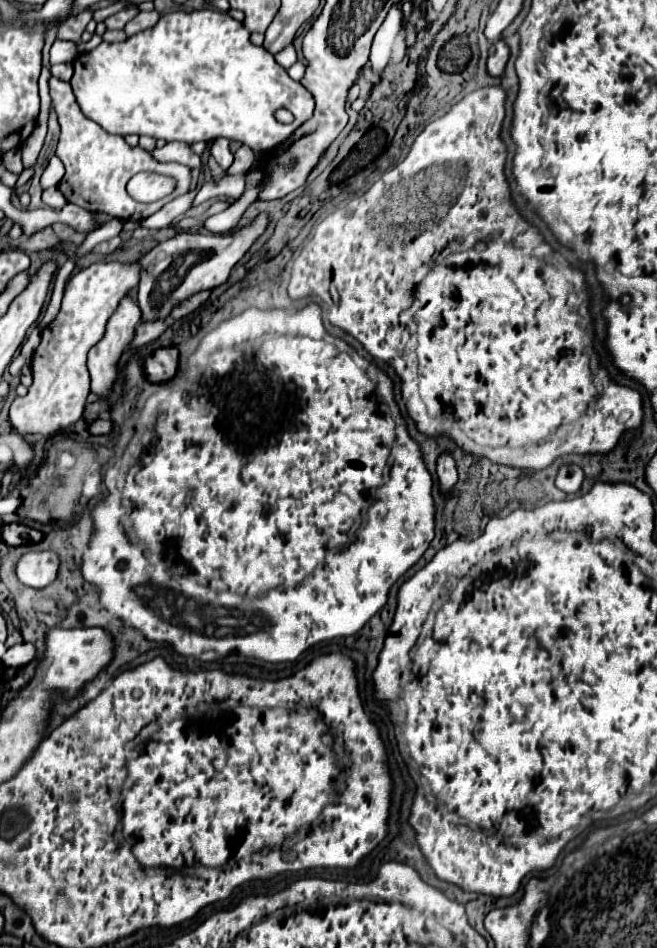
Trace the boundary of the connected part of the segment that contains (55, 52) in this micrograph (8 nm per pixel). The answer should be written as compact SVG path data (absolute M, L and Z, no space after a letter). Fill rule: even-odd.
M54 41L52 49L50 49L50 63L56 65L56 63L68 63L68 61L74 61L78 55L76 51L76 43L72 41Z

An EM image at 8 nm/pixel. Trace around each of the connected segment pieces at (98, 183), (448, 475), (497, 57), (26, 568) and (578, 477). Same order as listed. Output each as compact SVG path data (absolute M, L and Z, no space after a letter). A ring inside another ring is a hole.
M52 75L50 77L50 97L52 97L52 105L54 105L54 111L58 115L58 123L62 129L56 155L62 159L62 163L66 167L66 175L62 177L58 189L64 193L68 203L74 203L92 213L108 213L108 215L112 215L116 219L124 219L124 221L142 221L142 219L150 217L152 213L156 213L168 201L176 199L178 195L188 193L188 187L190 187L190 169L188 167L178 165L178 163L158 163L150 157L148 151L144 151L140 147L130 147L124 141L124 137L106 133L98 123L94 123L82 115L82 111L78 109L76 101L74 101L72 87L68 81L56 79ZM140 171L160 173L160 175L168 175L168 177L176 179L174 191L156 203L144 205L144 203L134 201L126 193L126 183Z
M444 451L438 457L438 481L440 481L440 489L444 493L448 493L452 489L452 485L456 485L456 481L458 481L456 463L448 451Z
M494 41L490 45L490 51L488 51L488 73L492 77L502 77L504 75L504 67L506 67L506 61L510 57L510 51L508 47L502 43L502 41Z
M28 551L16 561L16 577L28 587L46 587L56 579L58 555L54 551Z
M560 465L556 475L556 487L564 493L576 493L580 489L580 483L584 479L584 473L578 465Z

